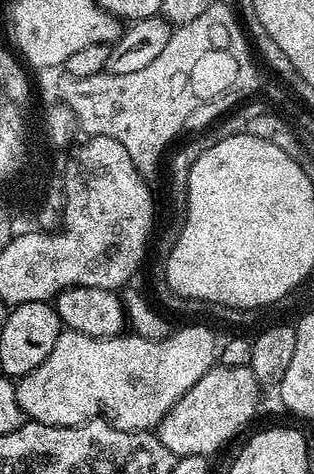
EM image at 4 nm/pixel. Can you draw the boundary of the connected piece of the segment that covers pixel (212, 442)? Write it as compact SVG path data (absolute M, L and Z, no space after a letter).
M212 365L191 389L177 400L171 407L171 412L164 417L157 428L159 440L176 457L185 455L202 455L211 457L214 451L219 451L251 418L255 415L255 406L259 403L261 388L259 382L253 377L250 366L225 367Z

